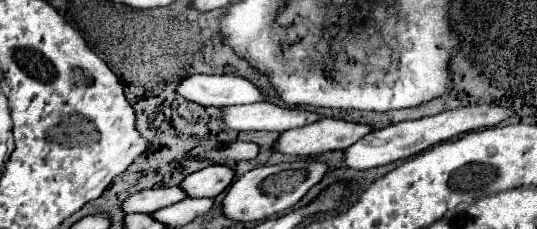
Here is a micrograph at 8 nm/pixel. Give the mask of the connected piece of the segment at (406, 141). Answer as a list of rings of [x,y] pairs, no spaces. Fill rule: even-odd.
[[[469,105],[469,107],[459,107],[453,111],[443,111],[439,115],[431,115],[431,117],[423,117],[423,119],[415,119],[415,121],[403,121],[397,125],[389,125],[385,129],[377,129],[369,135],[365,135],[363,139],[359,139],[357,143],[353,143],[349,149],[345,149],[345,163],[351,169],[371,169],[371,167],[379,167],[379,165],[387,165],[399,159],[409,159],[437,143],[449,141],[457,135],[463,135],[467,131],[475,131],[475,129],[483,129],[483,127],[493,127],[499,125],[501,121],[513,117],[513,109],[505,109],[501,105]]]

